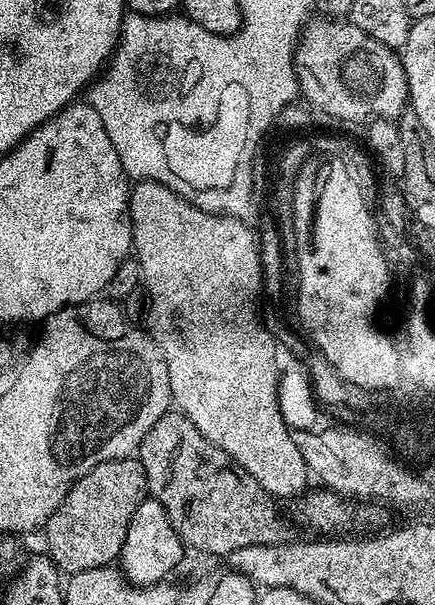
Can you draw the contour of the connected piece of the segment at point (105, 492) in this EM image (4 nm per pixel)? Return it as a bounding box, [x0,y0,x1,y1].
[46,459,148,574]

